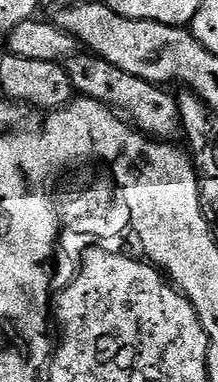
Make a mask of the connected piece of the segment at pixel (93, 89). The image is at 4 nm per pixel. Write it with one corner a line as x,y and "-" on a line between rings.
86,52
75,53
65,61
64,67
79,97
106,104
125,117
143,136
170,142
175,139
174,135
182,132
180,110
173,91
170,93
165,87
136,78
136,74
128,74
120,70
120,66
112,66
112,62

